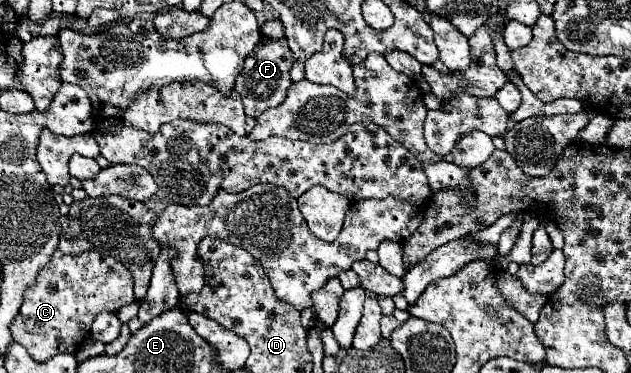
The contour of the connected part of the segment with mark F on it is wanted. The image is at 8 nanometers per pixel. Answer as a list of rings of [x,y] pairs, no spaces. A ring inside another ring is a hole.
[[[286,39],[280,41],[260,41],[254,51],[246,57],[244,69],[236,79],[236,91],[242,97],[244,109],[248,117],[258,117],[270,107],[278,107],[286,99],[286,89],[292,85],[290,69],[292,69],[292,53]]]

